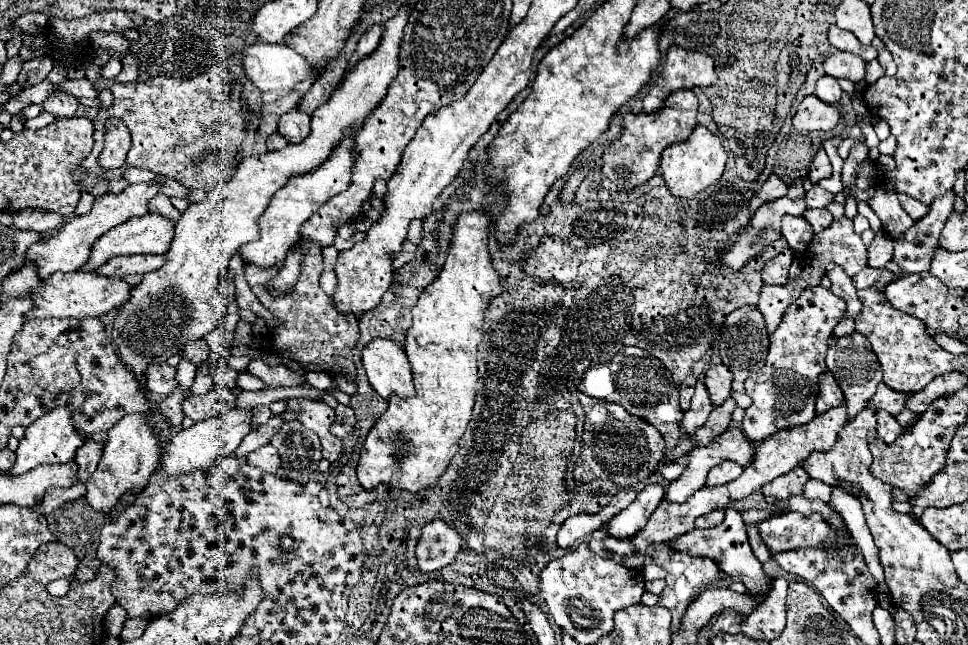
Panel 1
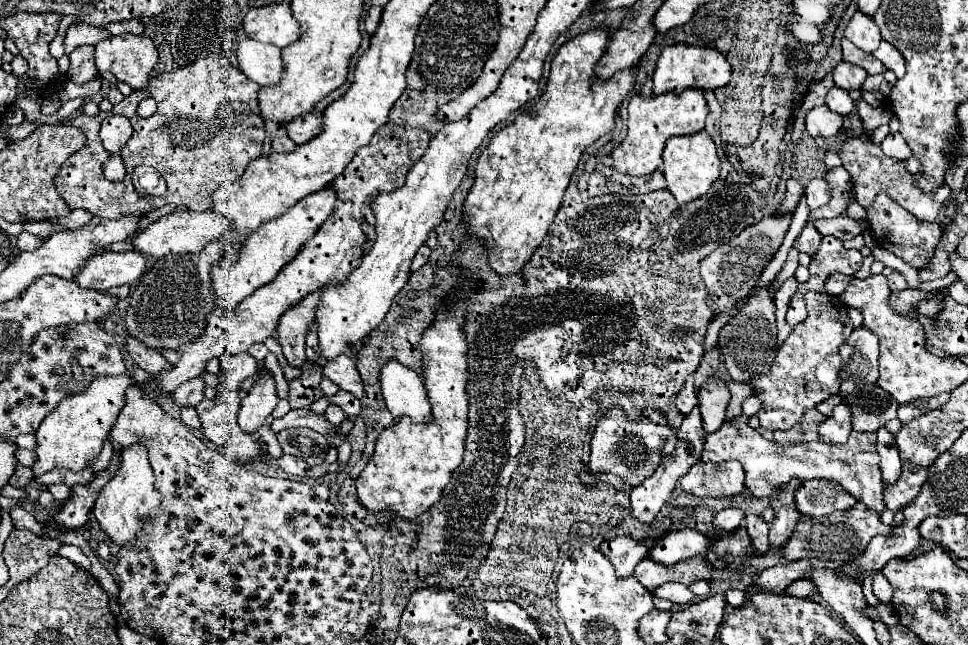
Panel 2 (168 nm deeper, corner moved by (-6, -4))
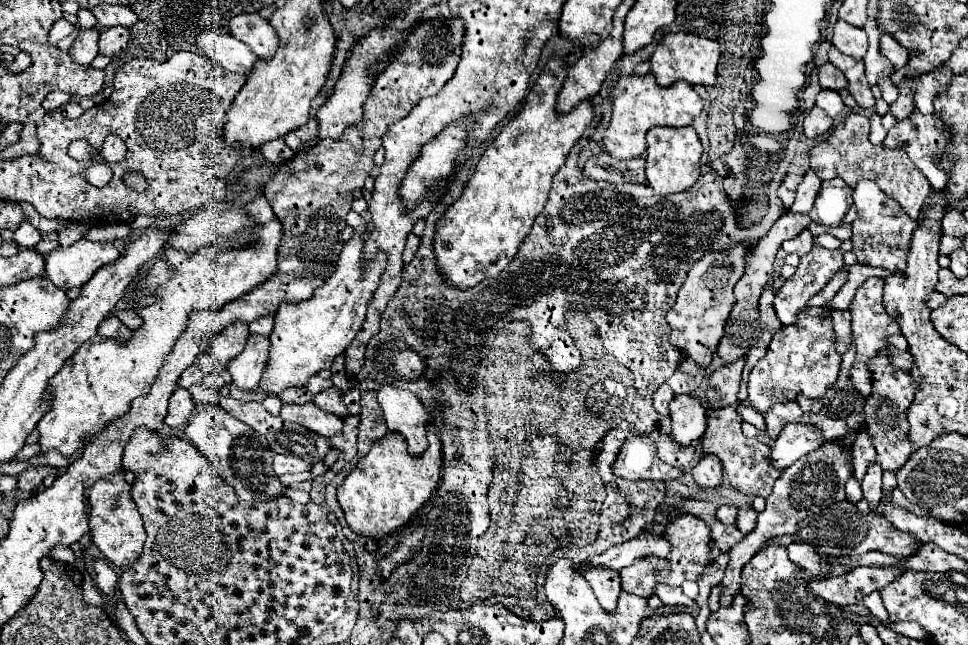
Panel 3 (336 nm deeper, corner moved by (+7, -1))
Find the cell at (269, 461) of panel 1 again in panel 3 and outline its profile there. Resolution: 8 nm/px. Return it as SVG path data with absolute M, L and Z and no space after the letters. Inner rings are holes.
M276 455L272 469L278 475L282 475L282 473L302 473L302 471L310 469L310 463L302 461L300 457L294 457L294 455Z

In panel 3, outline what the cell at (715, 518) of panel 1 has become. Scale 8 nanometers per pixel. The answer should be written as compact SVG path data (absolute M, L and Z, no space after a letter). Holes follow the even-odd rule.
M722 505L722 507L718 507L718 511L716 511L716 519L722 521L722 523L726 523L726 525L732 525L732 523L736 521L736 513L738 513L736 507L732 507L732 505Z

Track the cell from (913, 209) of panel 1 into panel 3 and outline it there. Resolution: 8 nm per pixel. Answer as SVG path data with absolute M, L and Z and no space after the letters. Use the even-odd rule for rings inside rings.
M856 113L856 115L848 115L844 117L834 129L832 133L824 139L818 141L812 149L810 149L810 167L816 171L816 175L820 179L832 179L836 175L840 175L850 187L855 188L860 179L870 179L874 181L886 195L890 195L892 199L896 199L902 209L912 217L918 219L920 209L924 205L924 201L930 195L930 183L928 179L922 175L922 171L906 157L906 153L902 149L884 149L878 145L872 145L868 141L868 133L870 133L870 123L868 117Z

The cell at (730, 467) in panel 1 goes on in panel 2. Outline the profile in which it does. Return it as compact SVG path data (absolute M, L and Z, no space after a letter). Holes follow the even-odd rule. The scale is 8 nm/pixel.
M735 460L719 464L699 462L679 482L685 492L699 498L737 496L745 490L743 468Z

